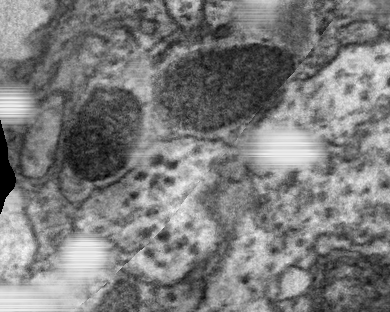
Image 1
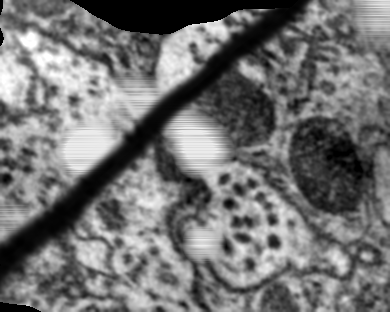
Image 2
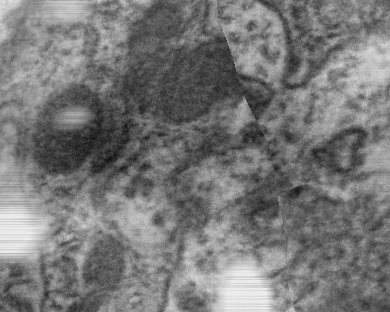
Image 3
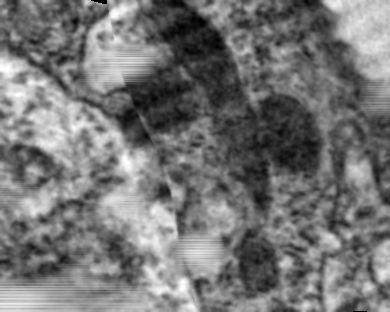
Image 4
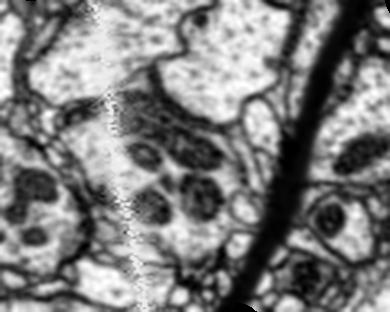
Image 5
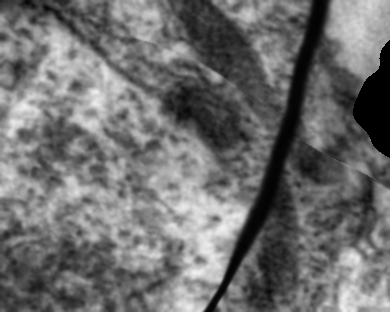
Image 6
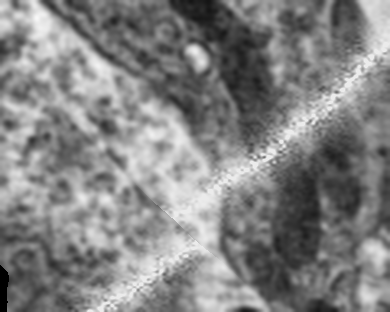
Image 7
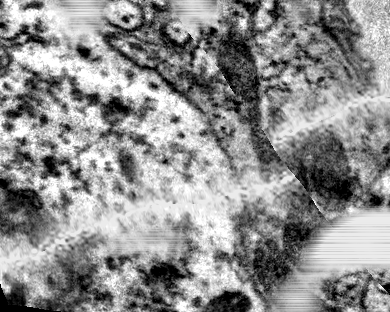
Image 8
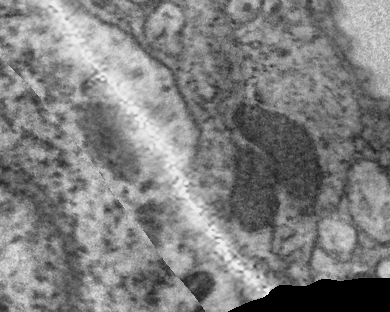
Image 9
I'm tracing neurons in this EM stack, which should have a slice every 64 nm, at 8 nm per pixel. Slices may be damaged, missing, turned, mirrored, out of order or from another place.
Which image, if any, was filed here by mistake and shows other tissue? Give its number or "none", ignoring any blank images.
5

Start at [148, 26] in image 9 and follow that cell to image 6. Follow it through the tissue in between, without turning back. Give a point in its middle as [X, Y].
[138, 22]

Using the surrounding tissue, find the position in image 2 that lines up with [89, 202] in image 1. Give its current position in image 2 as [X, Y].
[338, 236]

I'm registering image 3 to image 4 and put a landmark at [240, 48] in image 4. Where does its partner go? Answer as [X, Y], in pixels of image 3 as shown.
[112, 40]

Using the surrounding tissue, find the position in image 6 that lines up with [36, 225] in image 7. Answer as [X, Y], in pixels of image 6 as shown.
[31, 219]

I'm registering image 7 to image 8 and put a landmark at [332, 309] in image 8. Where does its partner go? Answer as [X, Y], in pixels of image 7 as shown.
[320, 301]

